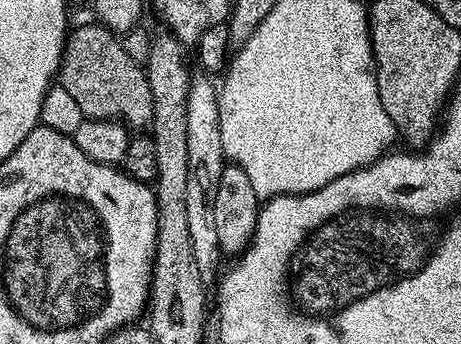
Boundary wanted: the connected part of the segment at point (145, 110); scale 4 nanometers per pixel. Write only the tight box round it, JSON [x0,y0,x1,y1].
[58,22,152,130]

